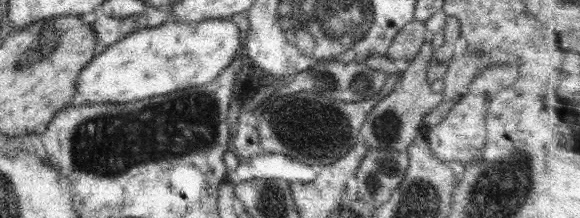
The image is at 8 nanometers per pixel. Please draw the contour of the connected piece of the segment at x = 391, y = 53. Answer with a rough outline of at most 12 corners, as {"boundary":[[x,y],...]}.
{"boundary":[[414,18],[396,33],[385,55],[410,62],[429,35]]}

